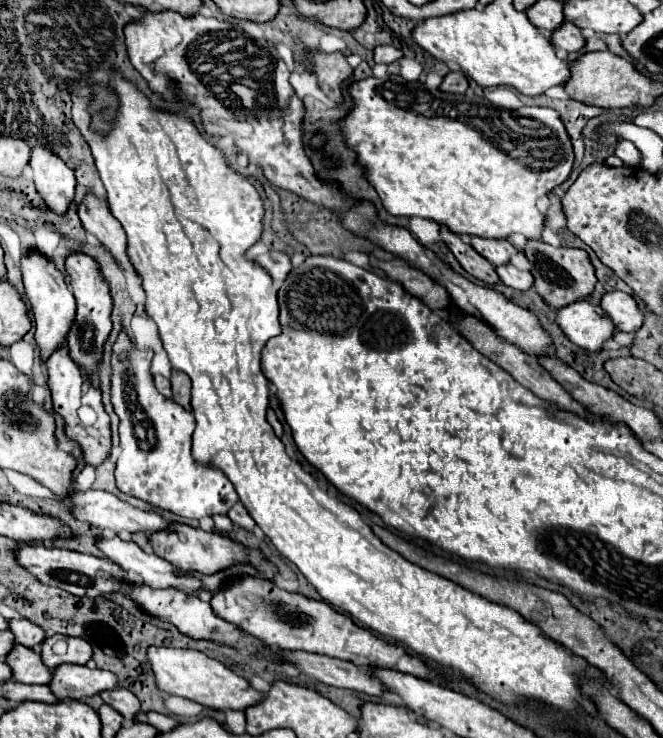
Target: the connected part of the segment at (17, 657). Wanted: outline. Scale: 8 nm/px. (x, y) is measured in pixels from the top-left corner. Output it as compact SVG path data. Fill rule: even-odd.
M14 644L14 648L4 658L12 670L12 678L22 684L48 684L50 682L50 668L46 668L32 648L22 644Z

